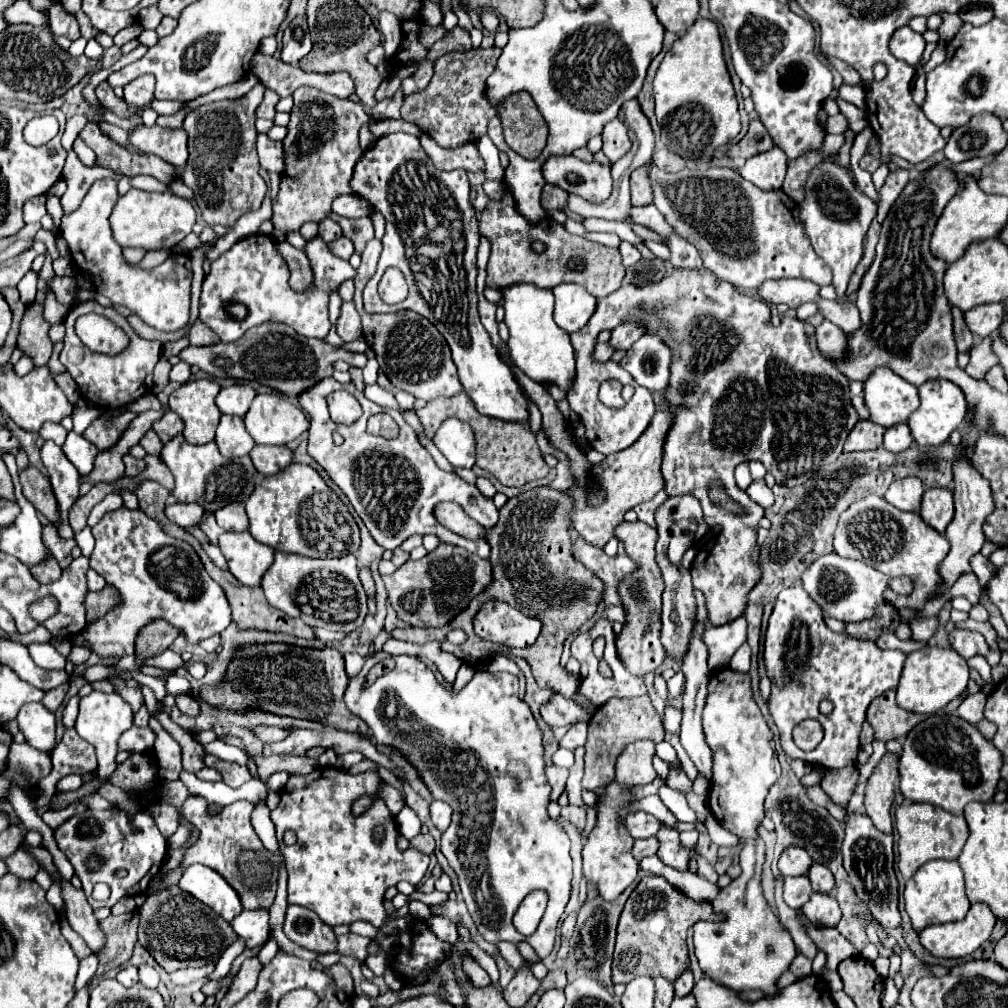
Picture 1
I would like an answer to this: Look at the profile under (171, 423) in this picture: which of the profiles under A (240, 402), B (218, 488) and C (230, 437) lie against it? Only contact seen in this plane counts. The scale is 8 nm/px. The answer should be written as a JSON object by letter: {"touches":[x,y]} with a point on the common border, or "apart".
{"A":"apart","B":{"touches":[171,438]},"C":"apart"}

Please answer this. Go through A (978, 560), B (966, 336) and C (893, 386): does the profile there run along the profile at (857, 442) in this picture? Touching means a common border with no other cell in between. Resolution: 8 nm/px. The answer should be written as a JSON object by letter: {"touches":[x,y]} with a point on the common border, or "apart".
{"A":"apart","B":"apart","C":{"touches":[876,423]}}

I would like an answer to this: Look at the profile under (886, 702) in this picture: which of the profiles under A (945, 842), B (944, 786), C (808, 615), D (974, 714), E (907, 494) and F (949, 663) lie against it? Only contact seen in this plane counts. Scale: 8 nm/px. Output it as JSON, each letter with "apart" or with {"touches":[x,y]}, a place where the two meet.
{"A":"apart","B":{"touches":[913,727]},"C":{"touches":[873,699]},"D":"apart","E":"apart","F":{"touches":[903,708]}}

